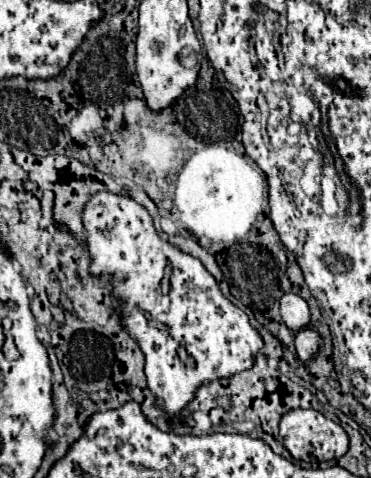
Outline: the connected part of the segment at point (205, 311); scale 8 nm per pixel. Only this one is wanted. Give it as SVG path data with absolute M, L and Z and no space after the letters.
M98 192L86 204L84 226L88 230L88 252L92 256L90 272L92 276L110 274L114 296L120 300L122 322L128 328L130 336L140 342L142 352L146 354L148 388L160 402L164 402L164 410L172 416L170 426L178 428L178 416L194 398L196 388L204 384L204 380L232 376L232 372L250 368L254 364L254 354L264 346L264 342L250 326L248 316L222 296L214 276L202 266L202 262L160 240L150 214L132 198Z

